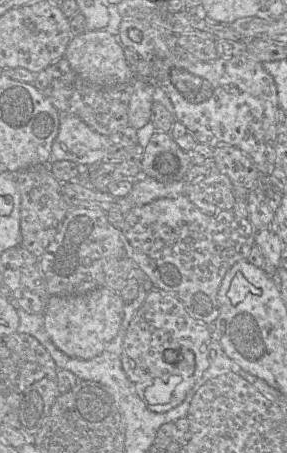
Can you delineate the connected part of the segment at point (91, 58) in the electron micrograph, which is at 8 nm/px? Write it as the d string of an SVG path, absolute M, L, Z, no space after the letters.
M106 30L85 31L71 38L65 58L75 73L96 85L119 87L130 84L134 79L134 70L125 58L124 47Z

